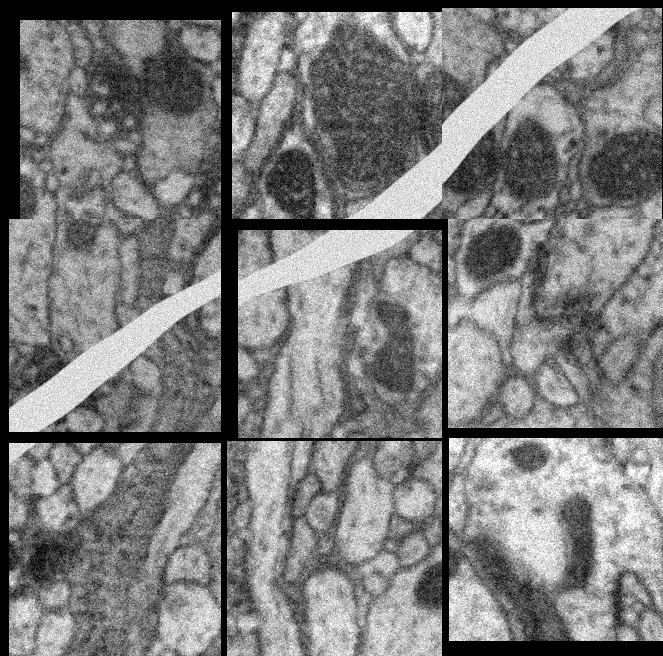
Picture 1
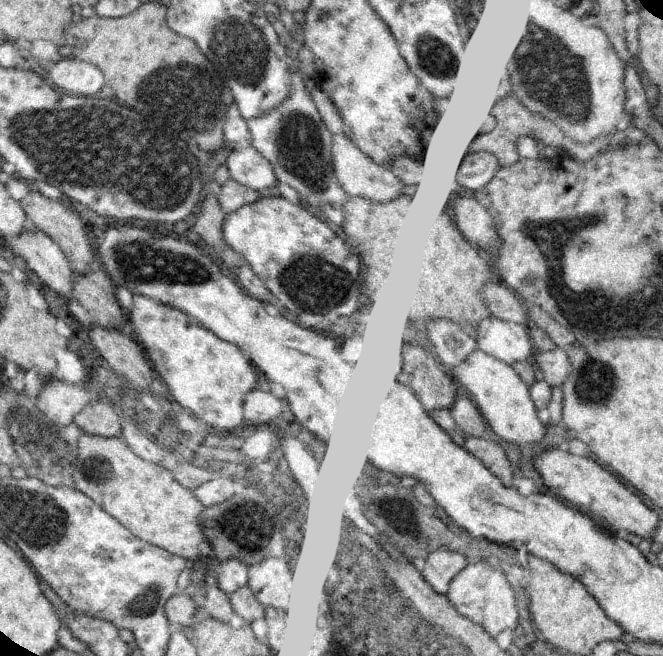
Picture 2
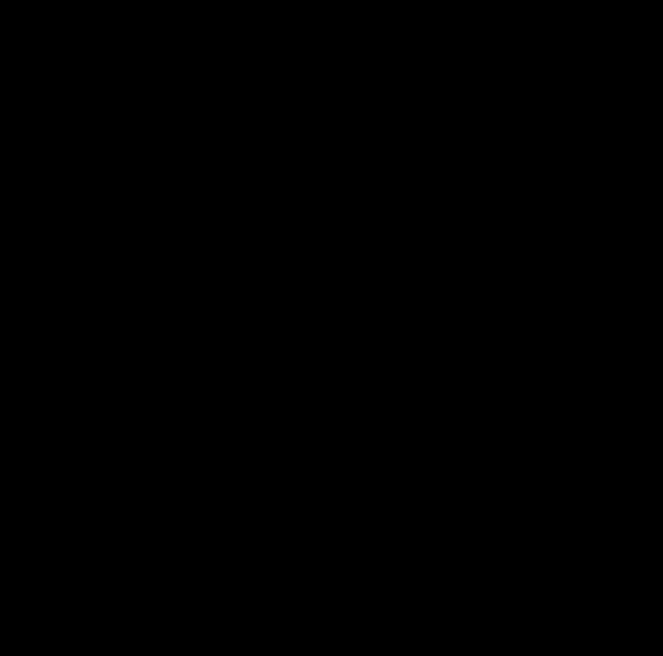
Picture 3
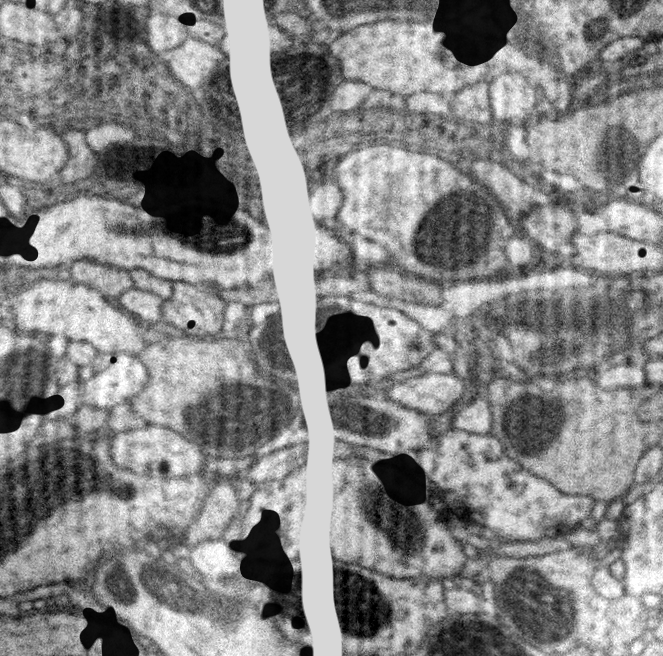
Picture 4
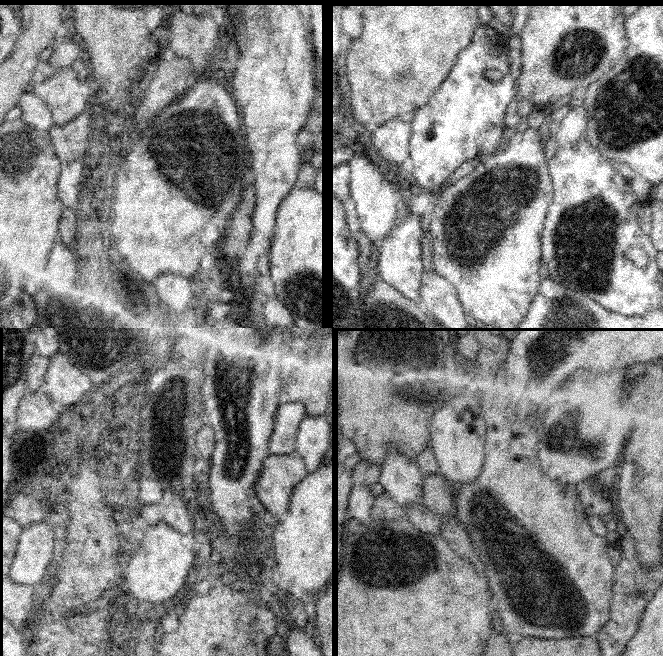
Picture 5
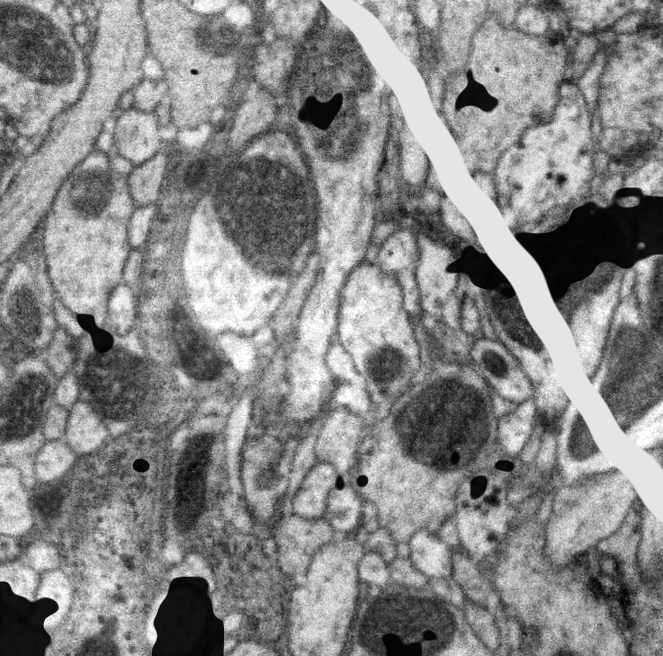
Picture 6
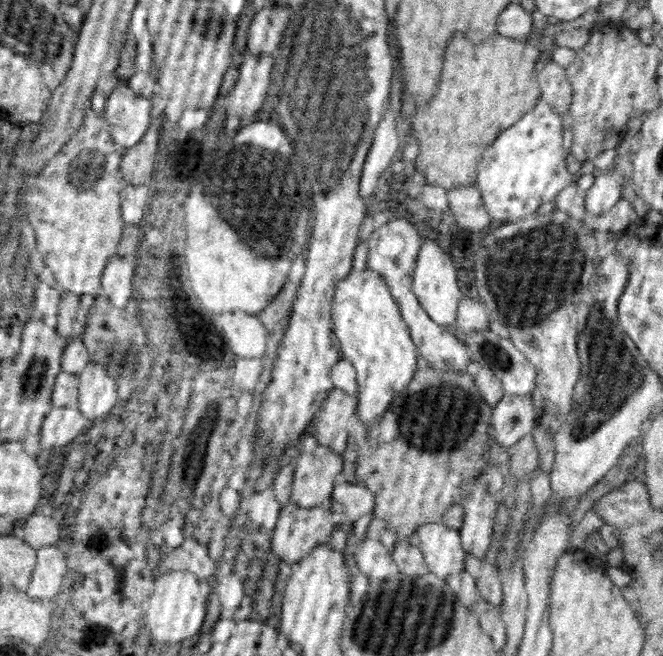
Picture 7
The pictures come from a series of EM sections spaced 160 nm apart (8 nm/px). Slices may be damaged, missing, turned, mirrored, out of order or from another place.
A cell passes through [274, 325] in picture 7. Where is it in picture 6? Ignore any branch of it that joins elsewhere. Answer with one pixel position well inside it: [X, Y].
[286, 321]

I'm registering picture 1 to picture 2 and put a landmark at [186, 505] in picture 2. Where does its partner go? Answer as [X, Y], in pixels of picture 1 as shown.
[99, 316]

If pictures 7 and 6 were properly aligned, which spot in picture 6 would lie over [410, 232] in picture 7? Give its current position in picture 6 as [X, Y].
[417, 250]

